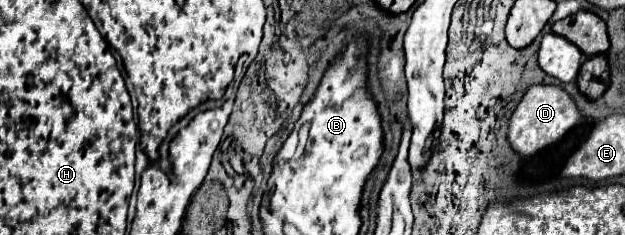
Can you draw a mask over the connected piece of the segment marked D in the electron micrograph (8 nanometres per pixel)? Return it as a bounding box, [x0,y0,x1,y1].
[509,85,581,155]

